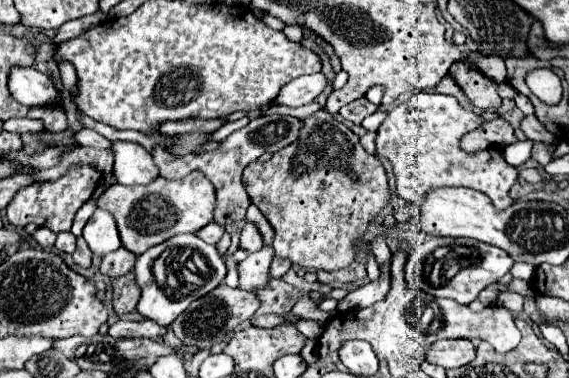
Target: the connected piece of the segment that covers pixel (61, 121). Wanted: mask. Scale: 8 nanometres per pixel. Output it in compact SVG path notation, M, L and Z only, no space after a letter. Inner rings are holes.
M46 107L46 109L28 109L28 117L30 119L42 119L46 131L50 131L50 133L60 133L68 127L64 107L58 107L58 109L50 109L50 107Z

